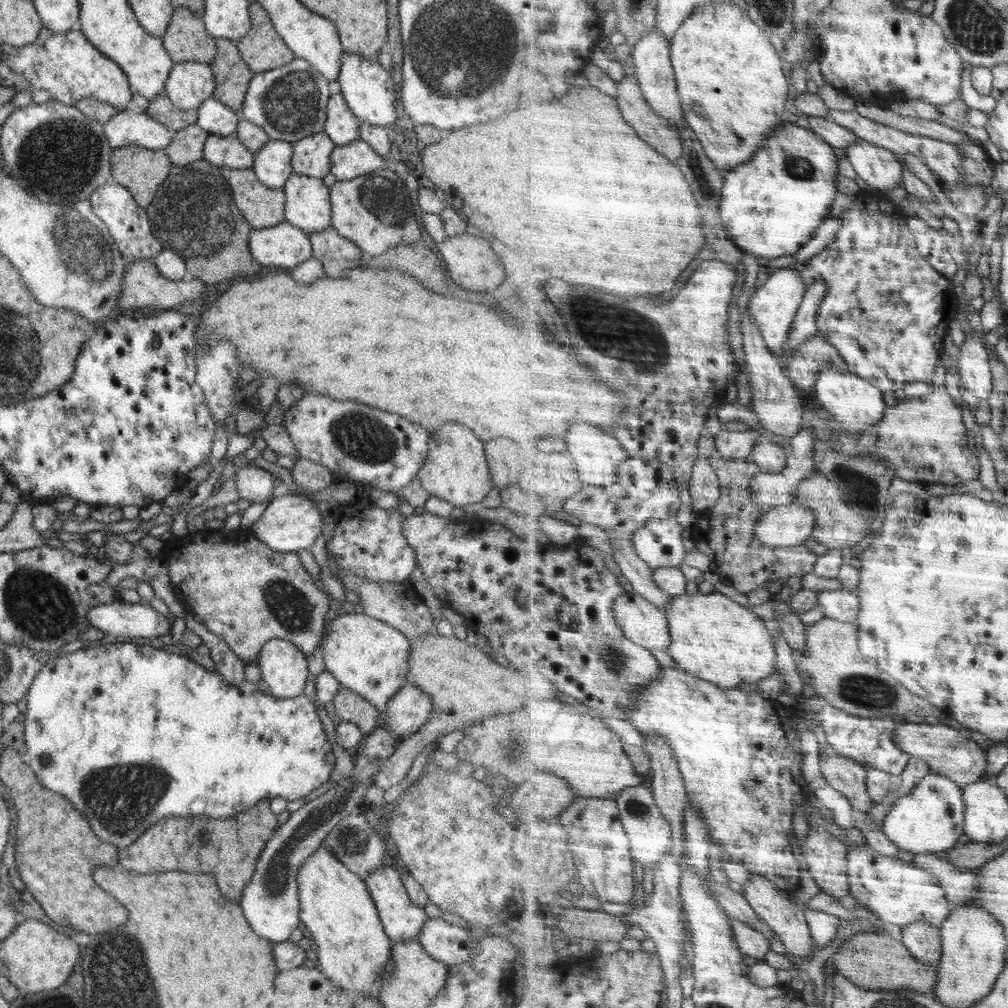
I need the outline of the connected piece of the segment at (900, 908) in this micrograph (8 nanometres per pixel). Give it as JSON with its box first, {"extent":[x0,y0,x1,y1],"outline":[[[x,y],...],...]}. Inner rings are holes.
{"extent":[849,847,956,928],"outline":[[[872,847],[850,849],[849,874],[852,897],[880,915],[884,921],[901,928],[912,923],[927,920],[942,928],[953,913],[956,904],[947,898],[947,890],[940,877],[917,866],[914,861],[906,862],[898,858],[880,855]]]}

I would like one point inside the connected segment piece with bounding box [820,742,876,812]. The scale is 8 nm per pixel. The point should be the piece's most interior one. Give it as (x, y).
(847, 775)

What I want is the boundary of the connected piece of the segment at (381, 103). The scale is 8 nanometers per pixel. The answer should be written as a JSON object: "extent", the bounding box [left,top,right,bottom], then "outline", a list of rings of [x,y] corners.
{"extent":[337,52,398,128],"outline":[[[344,52],[337,83],[348,107],[359,120],[385,128],[394,125],[394,122],[398,120],[398,112],[394,105],[394,100],[396,100],[394,77],[388,70],[384,70],[377,60],[373,61],[354,53]]]}

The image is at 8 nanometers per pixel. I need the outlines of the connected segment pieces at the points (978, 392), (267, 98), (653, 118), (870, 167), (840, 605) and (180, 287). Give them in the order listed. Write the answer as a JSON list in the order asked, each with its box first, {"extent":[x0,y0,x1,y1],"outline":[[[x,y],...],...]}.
[{"extent":[959,336,995,402],"outline":[[[968,336],[961,347],[959,371],[964,387],[977,400],[990,402],[995,390],[995,377],[992,376],[992,364],[986,345],[974,336]]]},{"extent":[241,57,330,144],"outline":[[[295,57],[283,68],[268,69],[252,76],[244,96],[241,116],[264,129],[272,140],[294,144],[296,140],[324,131],[328,100],[330,81],[308,60]]]},{"extent":[618,78,684,162],"outline":[[[624,78],[619,82],[618,96],[620,108],[623,109],[626,120],[636,128],[642,139],[647,140],[652,147],[664,152],[668,158],[678,162],[684,156],[682,132],[672,120],[666,119],[656,112],[648,103],[640,81],[635,78]]]},{"extent":[848,139,904,191],"outline":[[[863,139],[848,148],[848,156],[861,178],[876,191],[904,185],[904,165],[893,150]]]},{"extent":[820,589,863,623],"outline":[[[859,589],[822,590],[820,591],[820,607],[824,616],[854,623],[862,612],[863,600]]]},{"extent":[115,260,207,314],"outline":[[[136,260],[132,264],[126,264],[124,276],[122,276],[122,292],[116,304],[115,314],[132,311],[135,308],[160,308],[160,310],[173,309],[176,304],[194,300],[206,291],[207,283],[200,279],[188,277],[179,281],[170,280],[158,271],[154,261]]]}]

